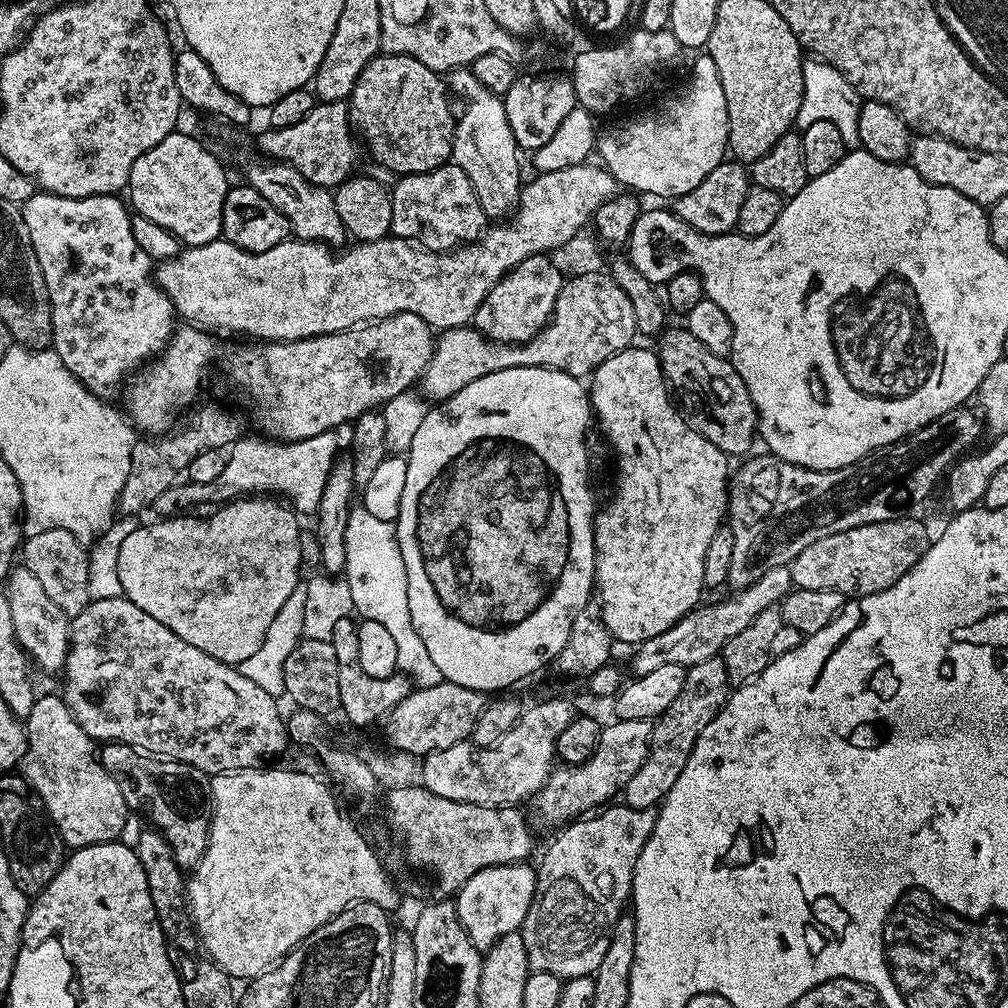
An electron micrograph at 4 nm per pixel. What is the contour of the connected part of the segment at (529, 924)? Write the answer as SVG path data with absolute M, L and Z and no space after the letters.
M623 802L617 804L617 808L608 806L563 825L538 863L534 898L519 931L522 942L526 944L526 958L531 971L554 974L565 981L592 976L598 970L612 937L612 927L625 911L626 901L632 895L634 868L642 854L642 846L646 846L654 830L657 813L656 808L629 808Z

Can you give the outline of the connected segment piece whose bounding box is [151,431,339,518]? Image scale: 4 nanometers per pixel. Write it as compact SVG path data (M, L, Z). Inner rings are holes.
M323 432L312 438L285 441L271 440L263 435L246 434L229 447L225 469L220 477L208 483L194 483L186 480L177 482L162 494L158 494L152 503L151 511L160 518L170 518L200 504L216 506L233 499L253 494L284 494L293 511L299 515L315 515L321 504L322 490L326 486L326 478L332 472L338 452L337 433Z

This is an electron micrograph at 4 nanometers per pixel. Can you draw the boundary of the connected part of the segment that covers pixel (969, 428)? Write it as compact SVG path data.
M961 406L950 410L942 414L942 418L911 432L906 438L874 450L869 456L838 470L810 470L779 460L771 454L748 458L753 460L745 459L745 464L737 472L735 469L731 473L728 485L726 527L734 534L734 559L730 562L727 587L732 590L745 588L760 580L766 570L774 570L774 566L783 564L791 565L792 560L798 558L806 546L818 542L818 538L826 538L842 530L854 530L854 526L866 526L870 522L894 520L907 513L911 504L927 498L936 479L940 475L943 477L969 451L967 448L975 442L976 435L982 432L981 417L970 409Z

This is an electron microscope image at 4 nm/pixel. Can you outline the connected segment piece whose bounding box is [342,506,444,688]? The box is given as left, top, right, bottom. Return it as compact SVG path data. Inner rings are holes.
M363 506L352 508L350 518L346 522L346 566L342 576L350 586L355 615L360 620L379 622L390 634L390 639L394 642L394 650L398 653L399 671L417 688L438 686L444 679L442 670L438 670L438 665L431 660L422 638L418 638L418 630L414 630L414 622L410 622L410 602L406 598L406 562L402 562L402 550L398 546L396 525L391 519L370 514L370 510Z

